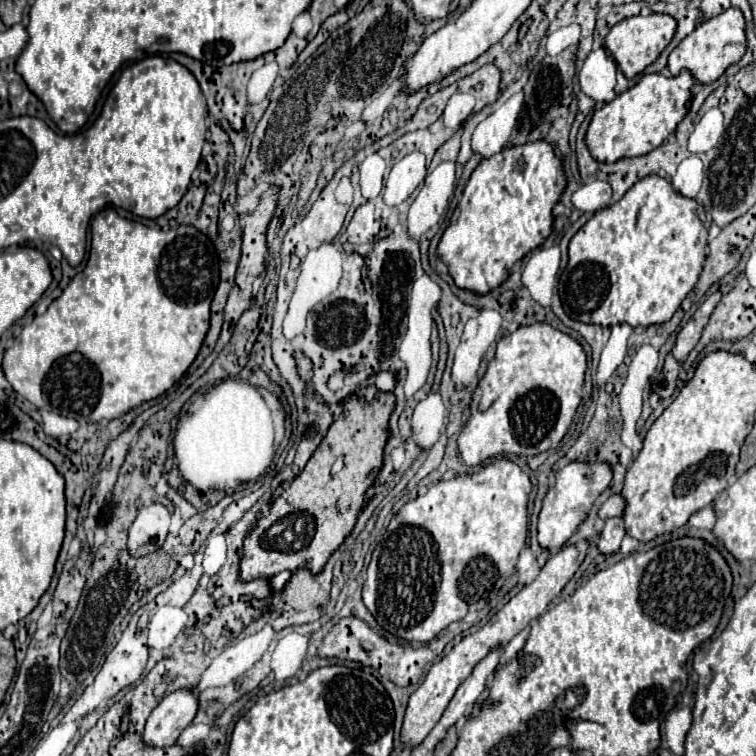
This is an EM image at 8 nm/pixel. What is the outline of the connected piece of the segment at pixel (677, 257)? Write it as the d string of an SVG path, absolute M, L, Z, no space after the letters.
M650 174L638 180L638 184L622 196L622 200L598 210L572 236L568 246L570 260L560 276L560 288L564 288L564 310L574 320L602 326L612 326L618 322L628 322L630 326L650 326L670 320L702 272L706 238L708 220L696 200L676 192L664 176Z

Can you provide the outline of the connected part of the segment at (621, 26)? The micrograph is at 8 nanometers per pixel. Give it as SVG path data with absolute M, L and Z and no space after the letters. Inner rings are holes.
M648 14L648 16L630 16L620 20L618 24L614 24L604 40L606 50L612 54L612 58L616 60L618 68L622 70L622 74L626 78L636 78L638 74L644 72L646 66L650 66L660 52L668 46L668 42L672 40L676 32L676 20L668 14Z

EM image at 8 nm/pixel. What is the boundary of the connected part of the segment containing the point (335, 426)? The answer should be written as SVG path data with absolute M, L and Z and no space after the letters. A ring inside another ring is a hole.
M366 386L354 396L354 402L344 404L342 416L332 422L304 470L272 502L268 514L256 520L244 538L244 554L240 558L240 578L244 582L256 578L270 580L282 570L294 572L306 568L312 574L324 570L332 552L352 532L358 512L364 506L364 492L374 484L382 468L394 402L392 392L378 392L376 386ZM340 456L344 458L344 468L336 476L330 476L330 468Z

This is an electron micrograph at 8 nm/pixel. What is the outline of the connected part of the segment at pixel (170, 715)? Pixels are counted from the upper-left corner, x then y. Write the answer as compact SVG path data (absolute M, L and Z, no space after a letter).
M176 690L162 698L162 702L152 710L142 732L144 744L152 748L172 746L180 732L194 720L198 710L198 692Z

